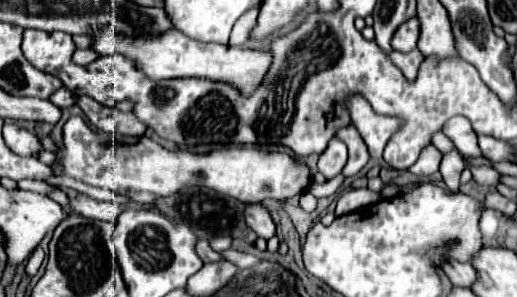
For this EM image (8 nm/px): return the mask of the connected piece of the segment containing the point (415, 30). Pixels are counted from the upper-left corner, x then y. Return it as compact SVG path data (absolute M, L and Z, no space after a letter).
M407 20L393 36L395 40L395 50L397 52L411 52L417 48L417 40L419 40L419 22Z

